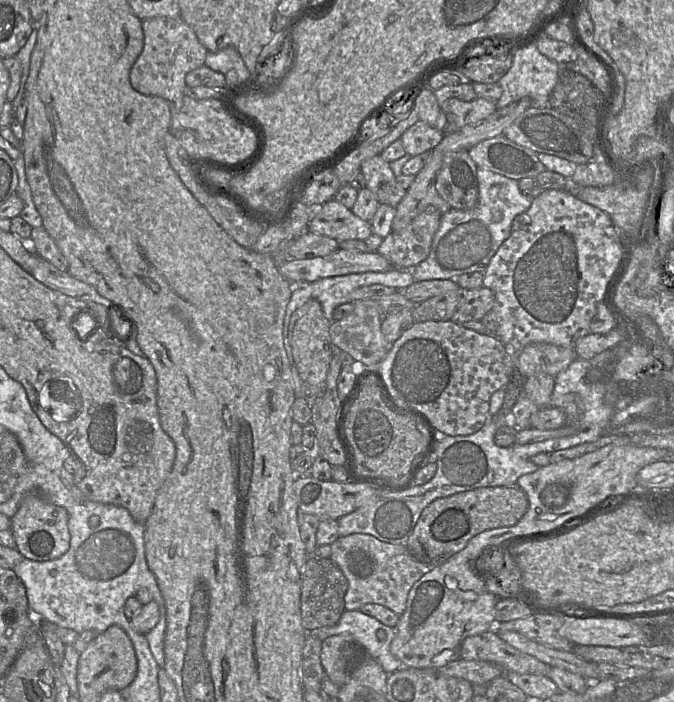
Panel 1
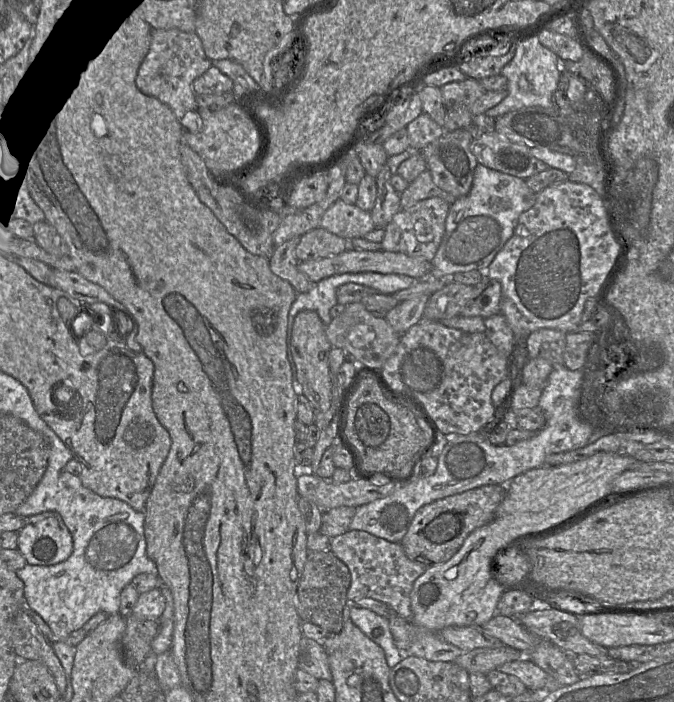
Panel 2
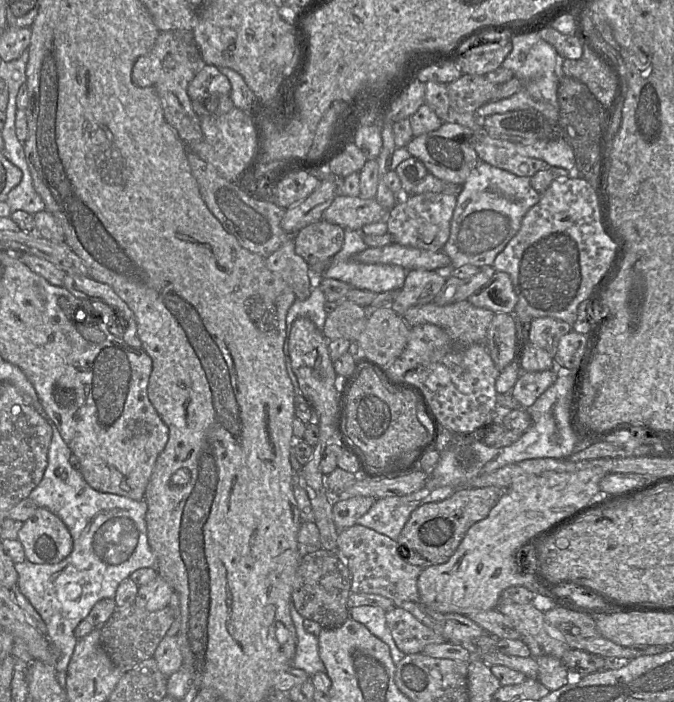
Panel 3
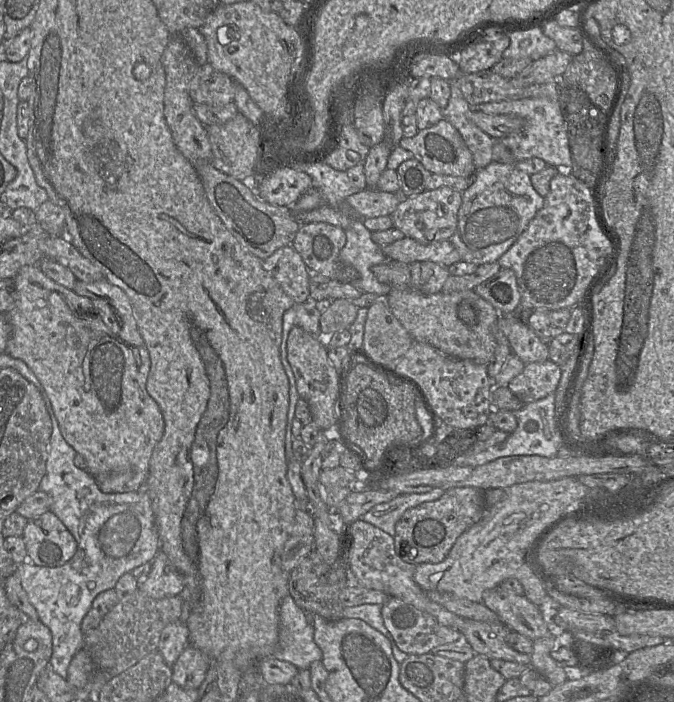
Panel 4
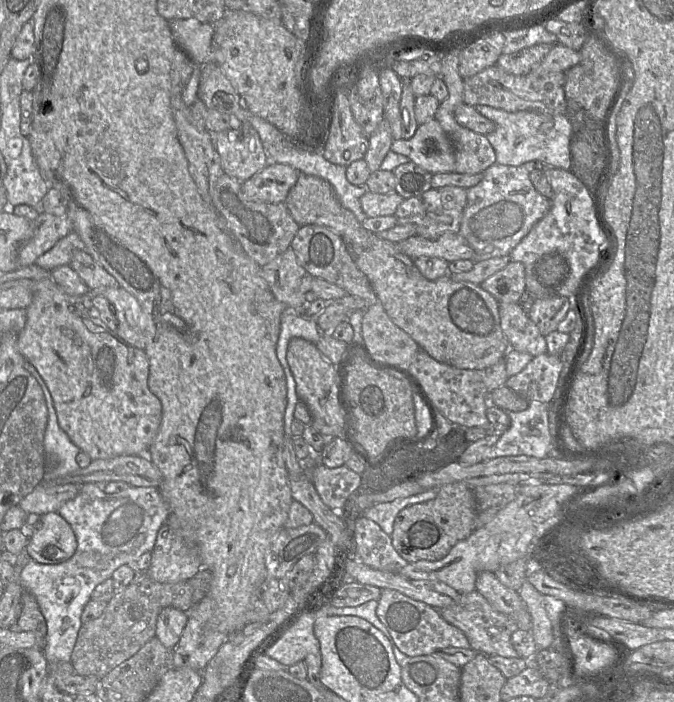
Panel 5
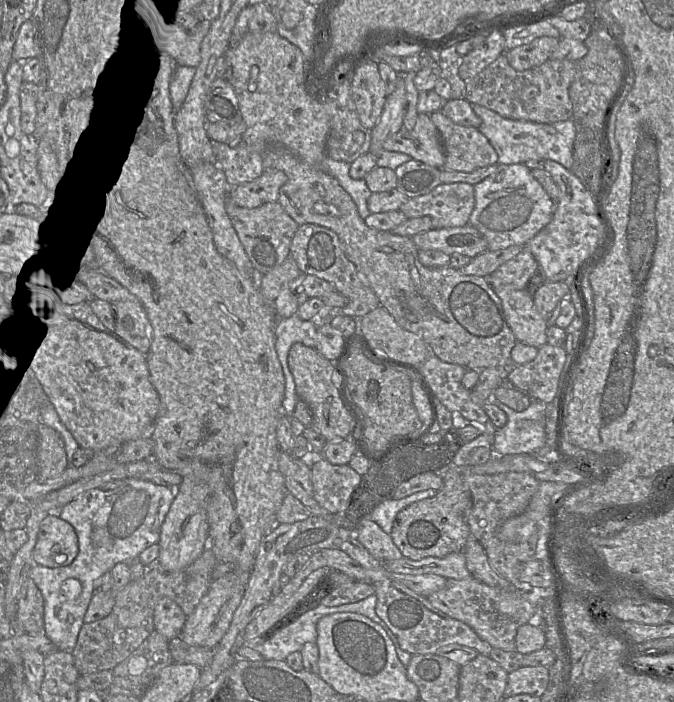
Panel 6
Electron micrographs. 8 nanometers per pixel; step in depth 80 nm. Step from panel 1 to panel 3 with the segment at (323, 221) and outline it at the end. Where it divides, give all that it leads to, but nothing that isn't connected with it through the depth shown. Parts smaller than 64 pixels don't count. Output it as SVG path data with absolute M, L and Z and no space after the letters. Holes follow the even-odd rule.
M337 195L323 212L322 219L343 229L362 230L367 224L385 220L388 211L376 200Z

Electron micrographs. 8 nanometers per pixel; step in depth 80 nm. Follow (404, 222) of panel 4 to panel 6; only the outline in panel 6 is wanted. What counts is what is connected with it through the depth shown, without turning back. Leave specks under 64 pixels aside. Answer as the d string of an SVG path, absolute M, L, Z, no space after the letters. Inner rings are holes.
M465 182L440 184L430 193L409 199L400 210L407 219L430 216L437 222L437 228L465 226L475 207L474 186Z

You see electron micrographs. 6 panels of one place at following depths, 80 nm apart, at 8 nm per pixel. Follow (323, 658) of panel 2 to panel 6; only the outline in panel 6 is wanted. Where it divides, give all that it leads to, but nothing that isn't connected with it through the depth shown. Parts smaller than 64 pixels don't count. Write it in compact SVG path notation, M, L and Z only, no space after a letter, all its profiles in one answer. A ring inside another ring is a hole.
M319 605L307 610L300 617L290 623L278 625L268 635L258 642L245 643L258 650L264 659L286 660L286 657L295 651L302 651L307 642L317 642L317 622L326 615L343 611L342 605L325 607Z

